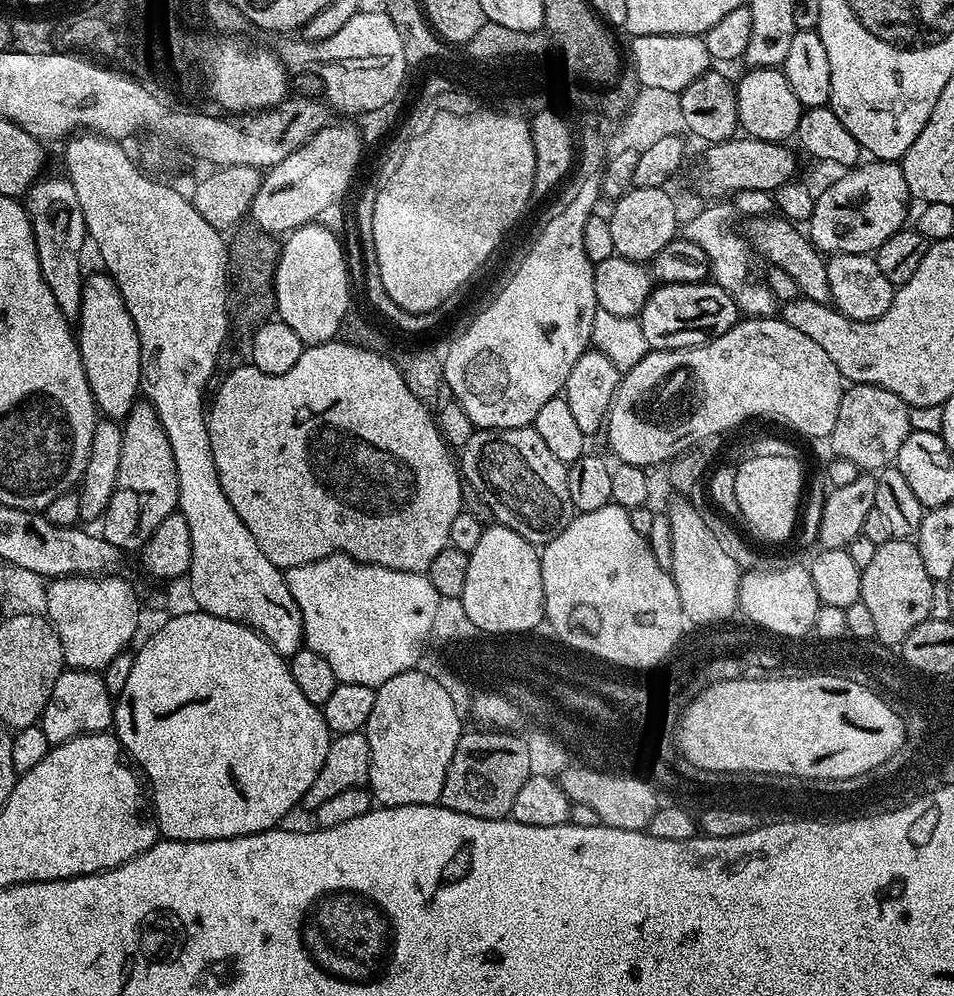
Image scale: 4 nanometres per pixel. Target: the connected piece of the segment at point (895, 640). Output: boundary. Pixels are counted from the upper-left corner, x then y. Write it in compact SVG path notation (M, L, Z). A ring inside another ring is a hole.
M893 538L884 544L877 544L874 550L874 558L870 561L864 572L861 572L862 590L860 591L860 603L870 609L874 621L875 639L884 646L899 646L923 620L932 615L930 602L934 602L934 581L930 574L926 574L926 566L922 562L922 554L918 554L915 543L908 538Z

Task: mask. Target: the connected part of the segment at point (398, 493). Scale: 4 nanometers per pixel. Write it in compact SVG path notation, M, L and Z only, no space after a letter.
M339 338L326 344L305 347L298 362L294 362L294 366L286 370L286 374L266 374L252 363L244 362L241 368L234 369L221 382L220 389L213 400L211 397L210 407L206 412L210 450L214 450L214 466L218 482L222 486L222 494L230 498L230 506L234 506L238 518L242 518L246 530L254 534L254 542L262 546L262 554L266 554L266 558L270 558L270 562L274 562L278 569L287 570L327 556L343 554L353 556L361 564L377 564L383 568L393 568L396 572L427 573L430 562L434 562L434 558L438 558L438 554L449 547L450 526L462 511L463 504L460 503L464 500L465 492L457 461L451 456L453 453L449 445L444 443L433 413L431 416L428 411L429 405L423 404L410 392L392 358L346 344Z

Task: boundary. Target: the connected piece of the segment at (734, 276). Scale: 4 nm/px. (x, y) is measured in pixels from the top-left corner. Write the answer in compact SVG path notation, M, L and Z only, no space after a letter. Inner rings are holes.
M716 202L713 208L704 208L688 225L683 225L683 239L697 244L704 251L708 259L710 276L715 283L722 287L735 290L737 309L748 318L768 318L777 311L778 302L772 297L772 291L769 290L767 283L744 284L748 280L748 275L752 272L752 260L754 253L745 237L740 236L732 229L732 216L734 217L734 208L728 202Z

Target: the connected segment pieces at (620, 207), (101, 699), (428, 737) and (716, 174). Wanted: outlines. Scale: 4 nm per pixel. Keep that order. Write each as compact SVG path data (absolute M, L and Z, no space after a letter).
M633 186L628 193L611 205L608 216L610 235L614 238L614 250L617 256L627 260L650 262L667 246L677 239L676 204L664 188L637 188Z
M68 668L60 675L38 721L52 746L65 744L76 736L107 733L113 724L114 697L106 690L104 677L100 672L88 672L85 668Z
M422 670L398 674L376 689L374 711L370 713L366 735L370 742L370 774L367 787L377 805L397 808L434 804L439 801L450 758L454 758L454 750L462 735L462 726L456 722L461 716L456 712L450 694L446 694L442 686Z
M747 134L717 144L708 144L700 165L692 172L692 180L702 195L716 196L712 198L728 198L737 192L750 190L774 194L778 186L790 182L797 175L796 156L788 147L784 142L775 144Z

